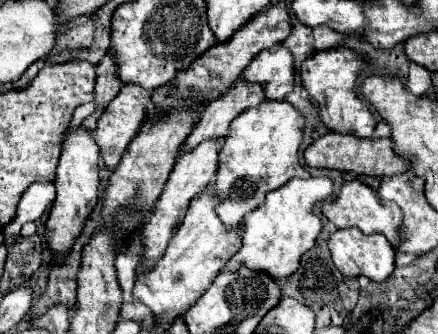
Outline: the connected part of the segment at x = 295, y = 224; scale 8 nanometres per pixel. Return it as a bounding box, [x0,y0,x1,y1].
[224,176,332,282]

